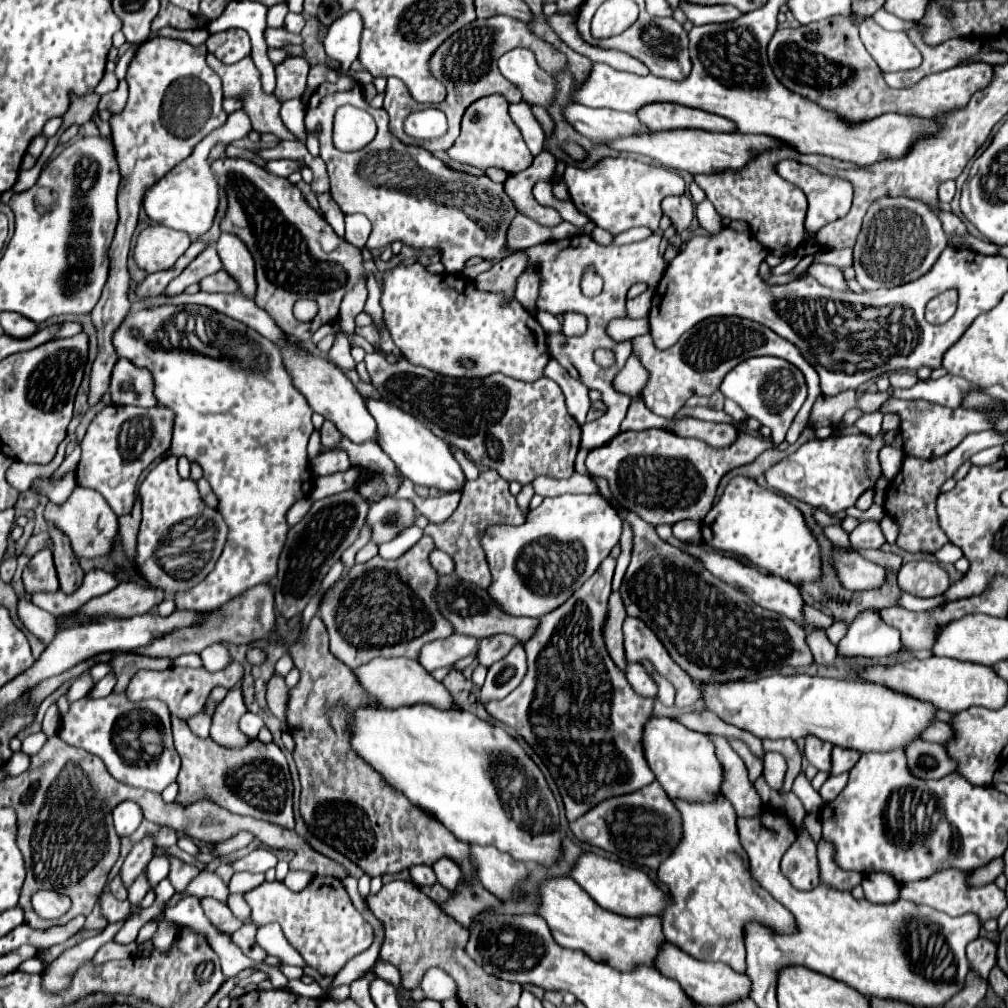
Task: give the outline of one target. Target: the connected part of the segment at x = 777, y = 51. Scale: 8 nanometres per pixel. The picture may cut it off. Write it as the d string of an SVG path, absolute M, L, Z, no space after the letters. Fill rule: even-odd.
M833 17L797 29L777 29L767 47L769 65L775 77L793 93L817 103L825 111L837 113L847 123L861 123L885 113L899 113L909 117L945 117L963 109L973 93L985 89L993 81L993 65L969 63L941 73L923 77L909 89L891 89L881 75L881 69L863 47L857 27L843 17ZM821 55L825 59L821 59Z

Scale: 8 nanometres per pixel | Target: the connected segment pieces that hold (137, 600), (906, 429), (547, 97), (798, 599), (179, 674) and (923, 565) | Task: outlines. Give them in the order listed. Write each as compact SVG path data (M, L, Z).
M119 583L113 591L89 599L77 613L89 619L101 617L135 617L153 611L165 595L155 587L141 587L135 583Z
M889 399L881 407L883 413L897 413L901 417L901 435L905 441L905 453L915 457L937 457L955 445L959 445L969 433L989 429L989 417L985 413L973 413L971 409L947 409L923 400L901 401Z
M513 49L499 59L501 73L521 87L527 103L549 109L557 93L557 81L539 69L533 51Z
M689 543L689 545L685 547L685 551L691 553L691 555L695 555L695 557L701 557L703 563L705 563L705 567L707 567L715 577L719 577L721 581L733 585L735 589L741 589L743 593L747 593L747 595L749 595L757 605L761 605L763 609L775 611L775 613L779 613L779 615L783 615L783 617L787 617L787 619L799 623L807 633L813 631L813 627L807 625L805 615L803 615L803 607L805 607L807 603L805 603L805 599L801 597L799 589L797 589L795 585L791 585L789 581L785 581L785 579L781 579L781 577L777 577L777 575L763 573L763 571L759 571L759 569L755 569L755 567L747 567L747 565L739 563L737 559L733 559L733 557L729 557L729 555L705 553L705 551L699 549L699 543Z
M231 663L227 669L219 671L219 673L209 673L207 669L189 669L189 667L173 667L173 669L167 669L167 671L137 671L125 691L127 699L129 701L143 701L143 699L159 699L163 701L169 711L183 719L183 721L189 721L193 715L201 713L201 709L205 707L207 703L207 697L209 697L209 691L215 687L215 685L223 685L223 687L233 687L239 679L243 677L243 667L239 663Z
M935 561L905 563L897 575L897 583L901 591L907 591L917 597L943 595L951 585L949 573Z

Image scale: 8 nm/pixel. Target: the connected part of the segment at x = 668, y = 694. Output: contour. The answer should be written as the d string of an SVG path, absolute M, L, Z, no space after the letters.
M643 661L643 667L649 671L649 675L651 675L651 677L657 681L657 685L659 685L659 693L657 693L659 701L661 701L665 707L671 707L671 705L673 705L673 695L675 695L673 685L669 685L669 681L657 677L657 673L653 673L653 667L649 667L649 661Z

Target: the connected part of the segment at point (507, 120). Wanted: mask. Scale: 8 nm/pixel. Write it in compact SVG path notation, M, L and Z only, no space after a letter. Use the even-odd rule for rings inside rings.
M487 95L473 101L467 107L461 121L461 135L457 137L455 145L447 151L447 155L463 165L471 165L481 171L487 171L489 167L497 167L507 171L509 175L527 169L533 161L533 155L525 145L521 131L517 129L517 125L513 125L513 119L509 117L507 99L503 95Z

